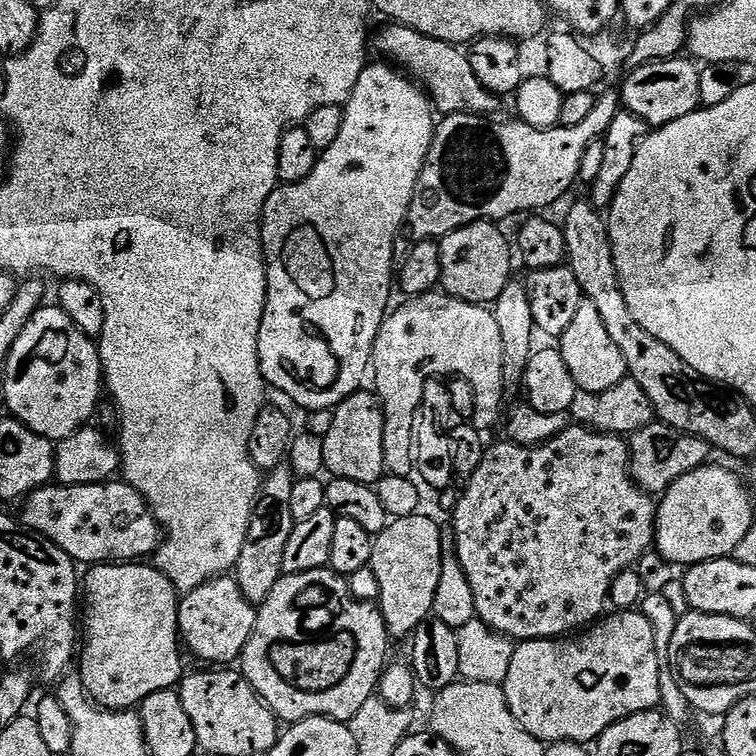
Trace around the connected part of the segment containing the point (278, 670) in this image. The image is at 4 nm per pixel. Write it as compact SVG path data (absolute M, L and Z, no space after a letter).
M329 567L306 570L305 572L290 572L280 577L278 586L274 586L274 590L270 590L270 598L266 598L266 602L259 605L256 625L242 653L242 665L244 664L242 675L250 681L252 688L258 693L261 700L275 714L277 721L295 722L297 720L309 720L312 716L326 716L330 720L349 722L358 713L358 710L362 709L367 700L374 696L378 685L381 683L385 667L390 660L388 643L390 643L388 624L384 621L384 616L380 613L379 607L375 603L368 603L352 596L349 581L345 577L339 576Z

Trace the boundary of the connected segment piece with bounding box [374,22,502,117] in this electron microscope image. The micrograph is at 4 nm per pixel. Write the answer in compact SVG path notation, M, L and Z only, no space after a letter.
M395 22L389 23L389 28L384 28L380 33L375 33L374 48L381 52L381 57L387 58L393 65L399 66L413 80L419 82L424 91L428 93L435 111L444 116L453 116L456 112L473 112L479 116L495 117L502 104L501 97L494 95L482 82L478 82L478 74L474 74L474 66L470 66L467 55L457 45L447 44L445 40L435 40L415 32L413 28Z

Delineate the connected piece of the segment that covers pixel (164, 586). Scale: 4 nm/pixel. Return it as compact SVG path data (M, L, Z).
M148 562L95 564L87 572L82 580L82 643L78 675L92 702L105 711L131 711L150 694L167 688L175 689L182 679L181 597L170 578Z

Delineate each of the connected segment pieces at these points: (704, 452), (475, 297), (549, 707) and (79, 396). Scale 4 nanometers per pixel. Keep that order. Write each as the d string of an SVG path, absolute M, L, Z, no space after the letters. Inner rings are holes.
M653 422L630 437L630 467L632 478L640 489L649 494L662 494L682 474L698 470L709 463L710 445L694 434L686 434L669 424Z
M479 220L454 230L439 241L442 254L440 284L448 295L471 304L491 306L495 304L498 294L506 290L509 280L514 276L514 248L510 240L496 228L499 227L495 223Z
M616 610L613 611L612 614L613 616L605 615L603 619L593 623L587 630L581 631L575 638L521 640L515 645L512 661L510 662L510 670L506 674L502 687L506 694L506 702L510 706L514 718L534 738L538 738L542 742L569 740L575 744L587 745L589 742L599 740L600 735L602 735L610 725L616 724L619 720L624 720L628 716L633 716L639 712L653 711L653 709L661 703L659 678L662 664L658 660L658 654L655 653L654 629L652 625L640 610Z
M42 306L34 315L30 318L30 322L26 322L26 330L22 330L22 334L18 334L18 342L14 342L14 346L10 350L8 355L8 361L6 362L6 374L2 378L2 384L4 384L4 400L8 403L8 408L13 417L22 421L27 428L34 434L46 437L47 440L53 442L59 442L70 438L70 434L74 434L79 428L85 427L89 423L88 420L96 412L96 407L100 404L100 392L102 396L102 389L105 387L104 382L104 367L100 364L100 350L97 341L91 336L82 334L82 330L78 330L78 326L74 326L74 322L70 322L70 318L64 311L58 306Z

